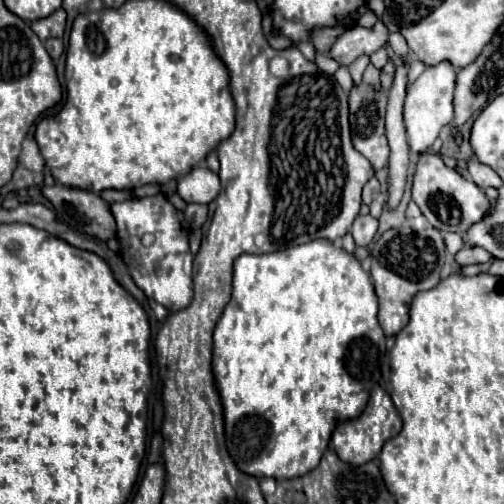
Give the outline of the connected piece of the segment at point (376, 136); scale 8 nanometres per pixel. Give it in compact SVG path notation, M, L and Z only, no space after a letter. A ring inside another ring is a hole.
M369 63L361 83L353 85L353 89L349 91L349 111L351 111L349 121L351 121L353 147L371 161L373 169L383 169L389 161L389 143L385 137L385 107L387 107L387 91L381 91L379 69L375 69Z

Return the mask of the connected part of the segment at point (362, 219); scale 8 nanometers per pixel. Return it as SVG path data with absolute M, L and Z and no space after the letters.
M357 215L355 221L353 221L353 227L351 227L351 233L353 233L353 239L357 245L369 245L377 233L377 225L379 221L371 215Z

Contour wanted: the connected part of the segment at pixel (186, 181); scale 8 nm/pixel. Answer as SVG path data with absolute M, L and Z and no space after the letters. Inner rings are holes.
M205 165L193 167L177 183L177 193L187 203L211 203L219 195L219 175Z

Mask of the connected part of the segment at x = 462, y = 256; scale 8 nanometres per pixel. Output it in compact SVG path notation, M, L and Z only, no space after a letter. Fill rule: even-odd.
M465 245L457 255L455 255L455 259L457 259L457 263L459 265L471 265L471 263L487 263L489 261L489 251L485 251L483 247L469 247L469 245Z

